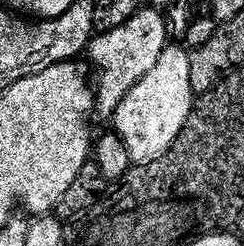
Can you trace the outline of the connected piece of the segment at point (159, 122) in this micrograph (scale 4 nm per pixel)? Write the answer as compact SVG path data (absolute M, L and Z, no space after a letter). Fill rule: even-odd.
M164 53L157 65L153 65L153 69L149 69L149 73L145 73L133 89L129 89L113 116L114 134L122 137L132 164L148 163L165 154L173 141L177 141L196 102L196 92L191 89L190 70L181 71L179 66L171 65L170 56Z

